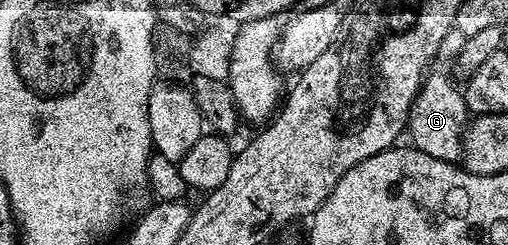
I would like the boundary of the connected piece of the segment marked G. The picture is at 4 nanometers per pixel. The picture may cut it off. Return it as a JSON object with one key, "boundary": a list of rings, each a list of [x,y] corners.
{"boundary":[[[426,75],[420,92],[409,107],[409,122],[407,125],[407,136],[410,136],[412,147],[417,148],[423,154],[431,154],[431,158],[446,160],[448,164],[457,164],[462,159],[461,137],[471,119],[469,107],[465,104],[465,93],[460,87],[453,85],[449,76]]]}

